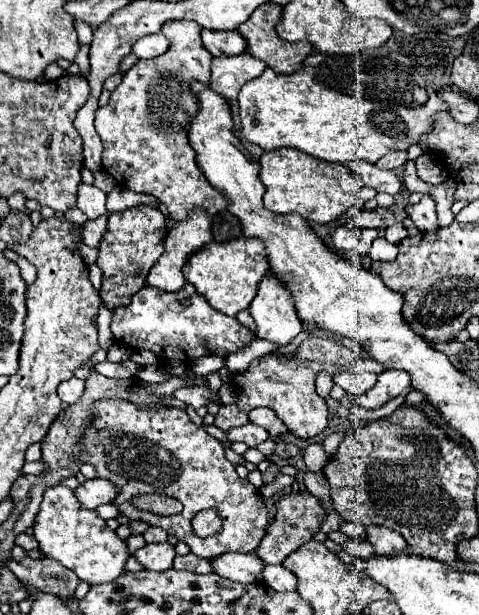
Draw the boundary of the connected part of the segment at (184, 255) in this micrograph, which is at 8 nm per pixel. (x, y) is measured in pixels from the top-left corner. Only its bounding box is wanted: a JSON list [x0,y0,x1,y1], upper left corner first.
[146,210,212,292]

